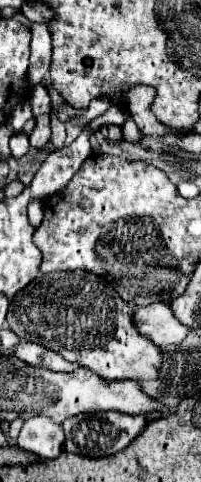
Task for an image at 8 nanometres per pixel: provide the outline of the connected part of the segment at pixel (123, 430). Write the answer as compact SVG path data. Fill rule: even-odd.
M102 412L102 414L78 414L74 418L68 418L62 424L66 432L64 450L70 454L80 454L88 458L104 458L112 456L116 452L122 452L144 428L146 418L144 416L126 416L126 414L114 414L114 412Z

